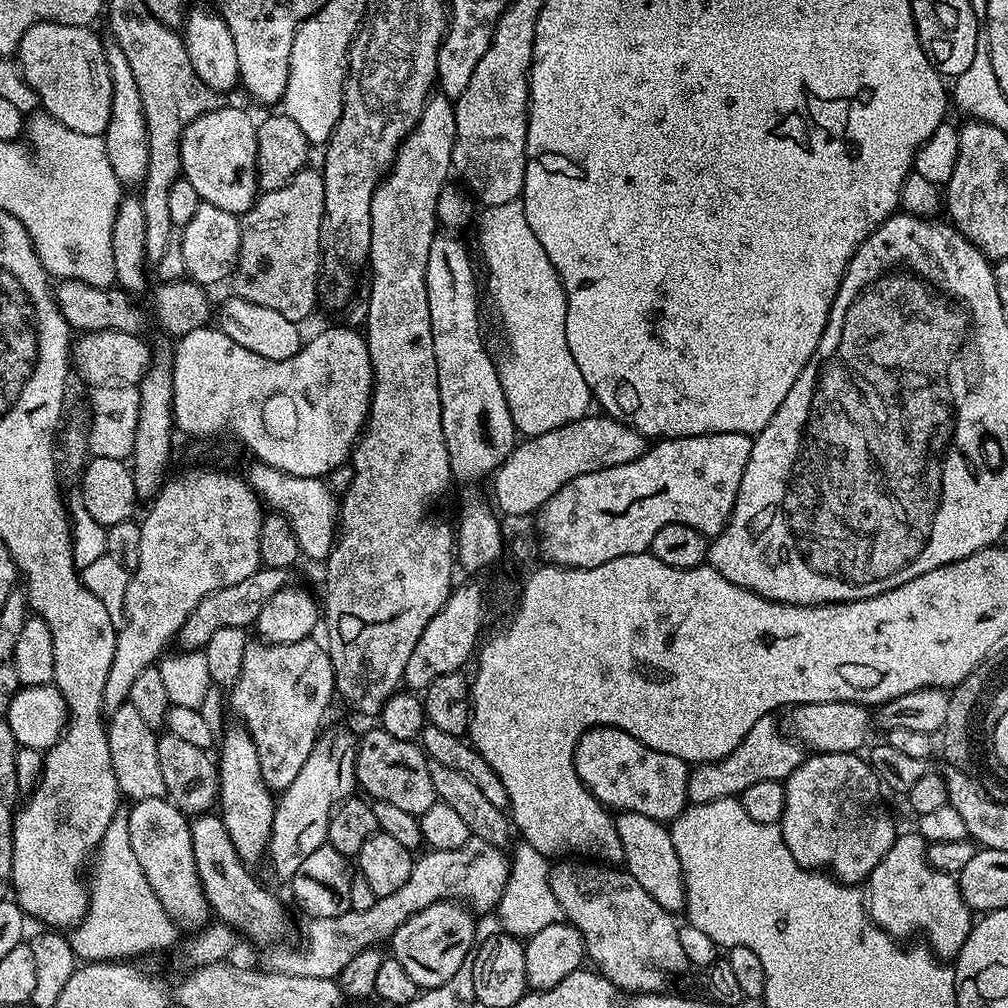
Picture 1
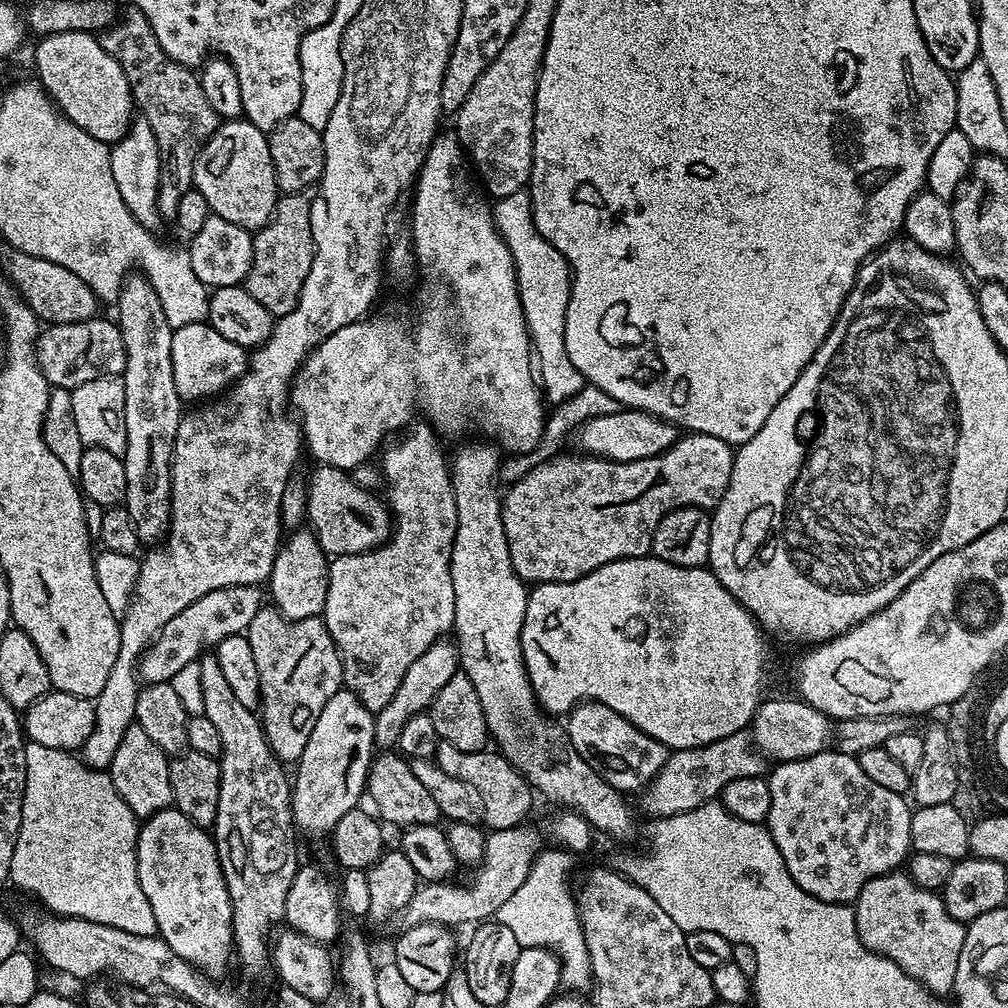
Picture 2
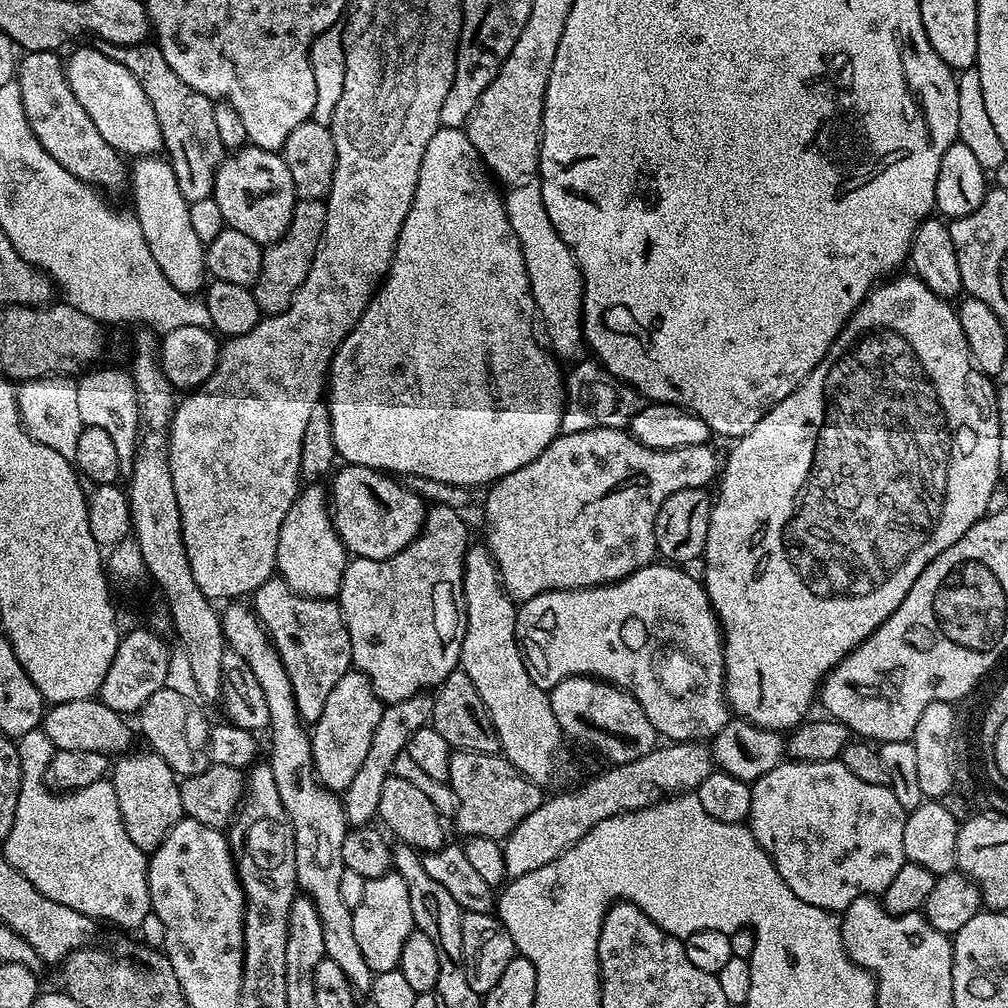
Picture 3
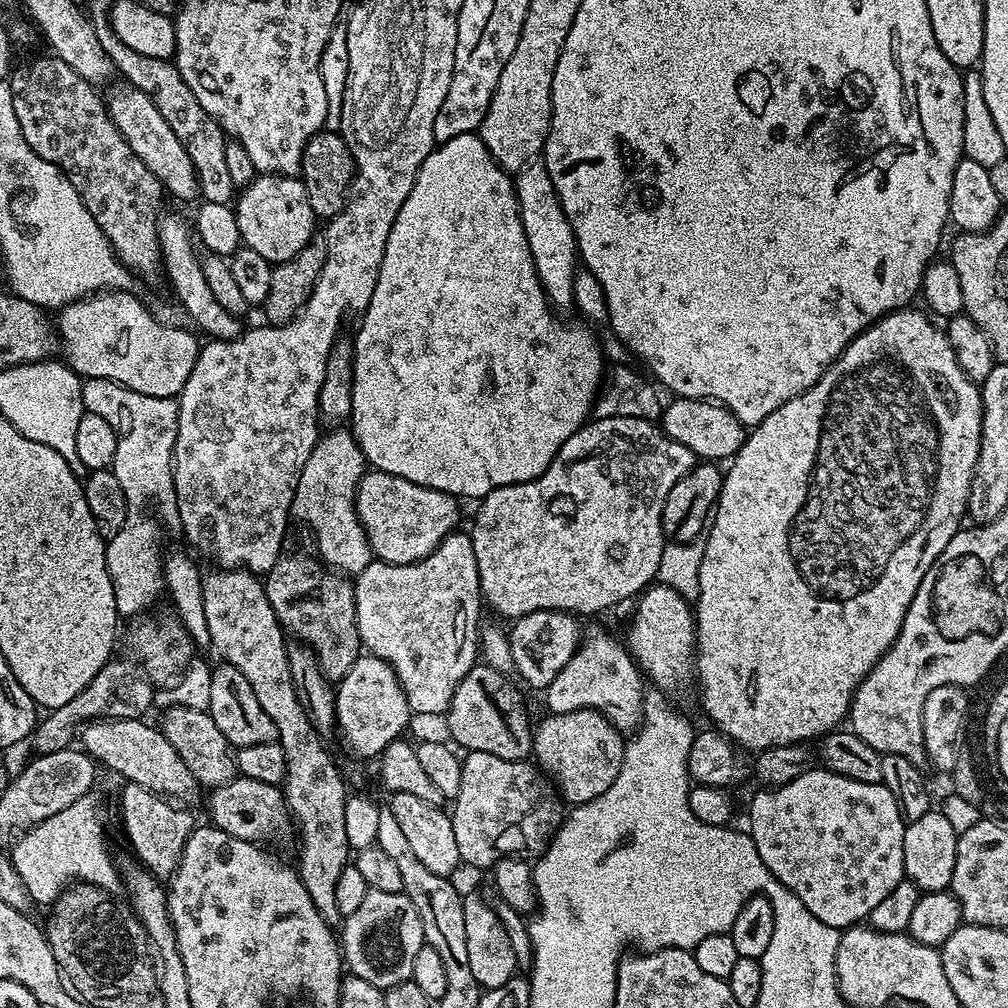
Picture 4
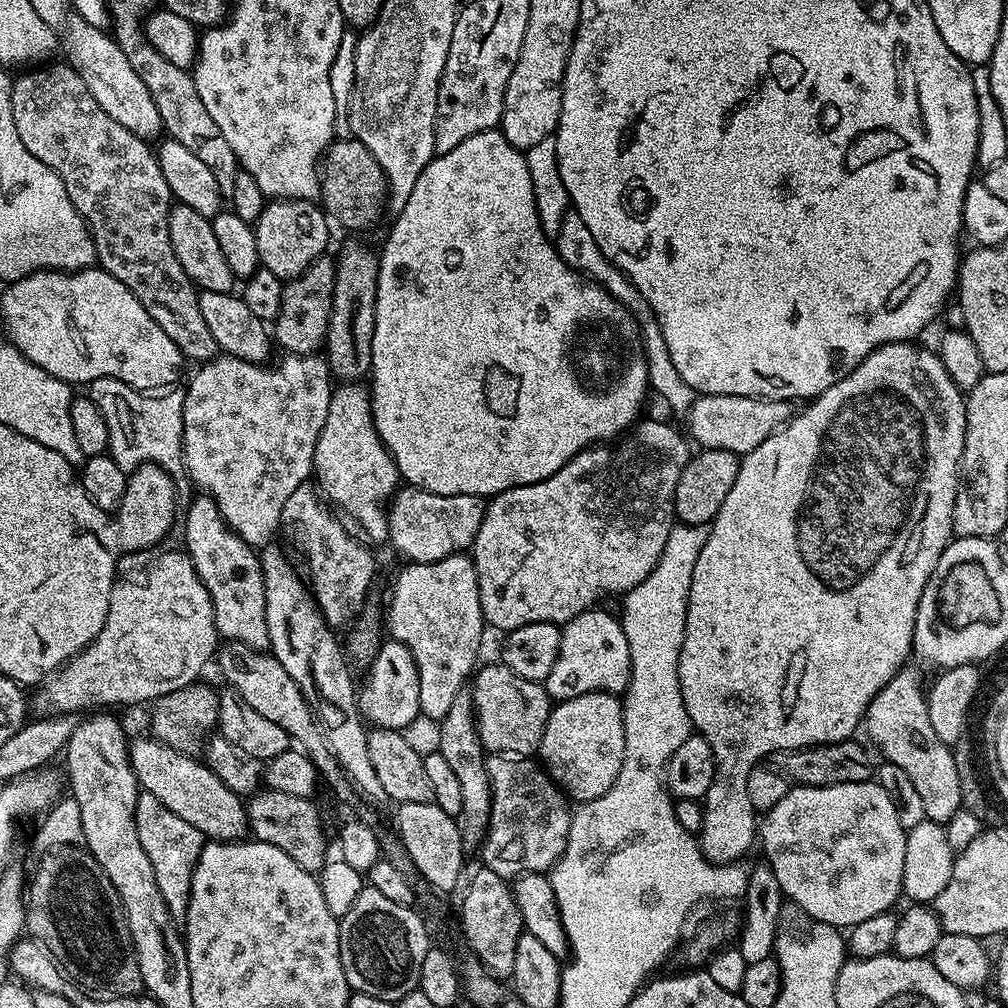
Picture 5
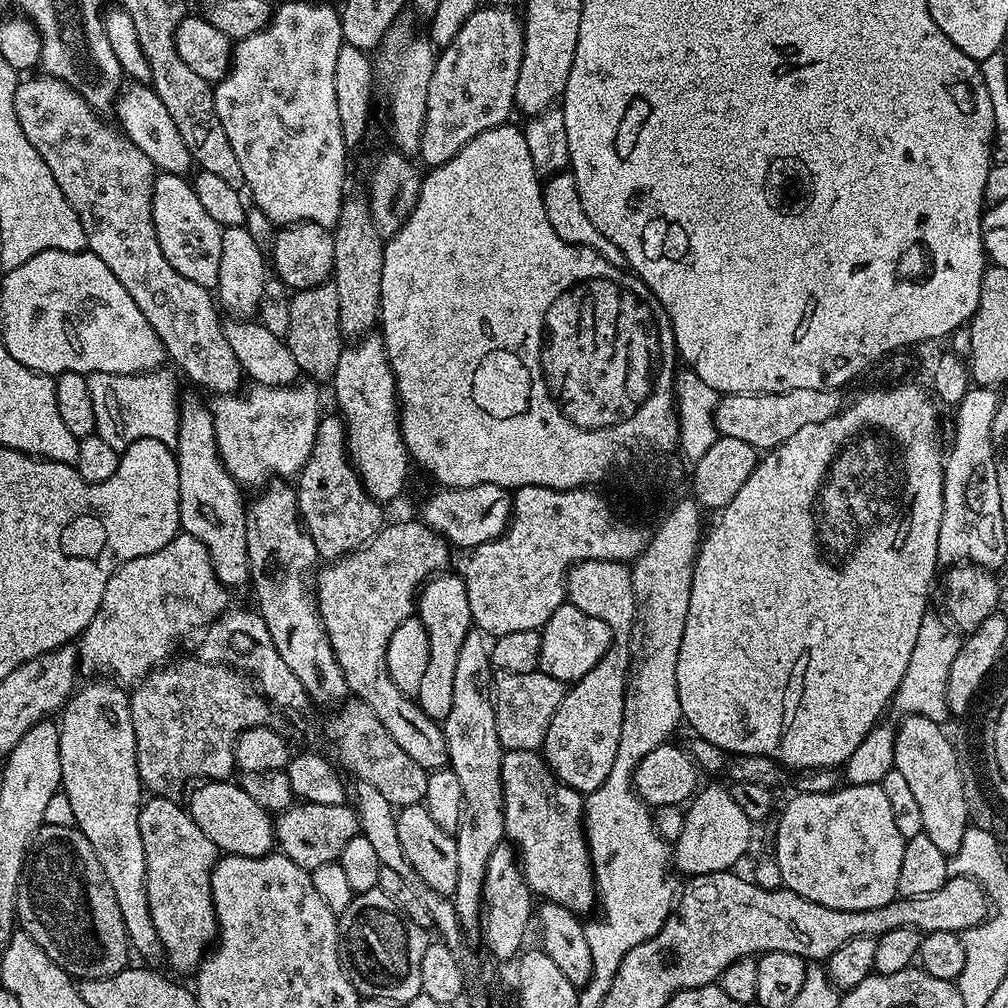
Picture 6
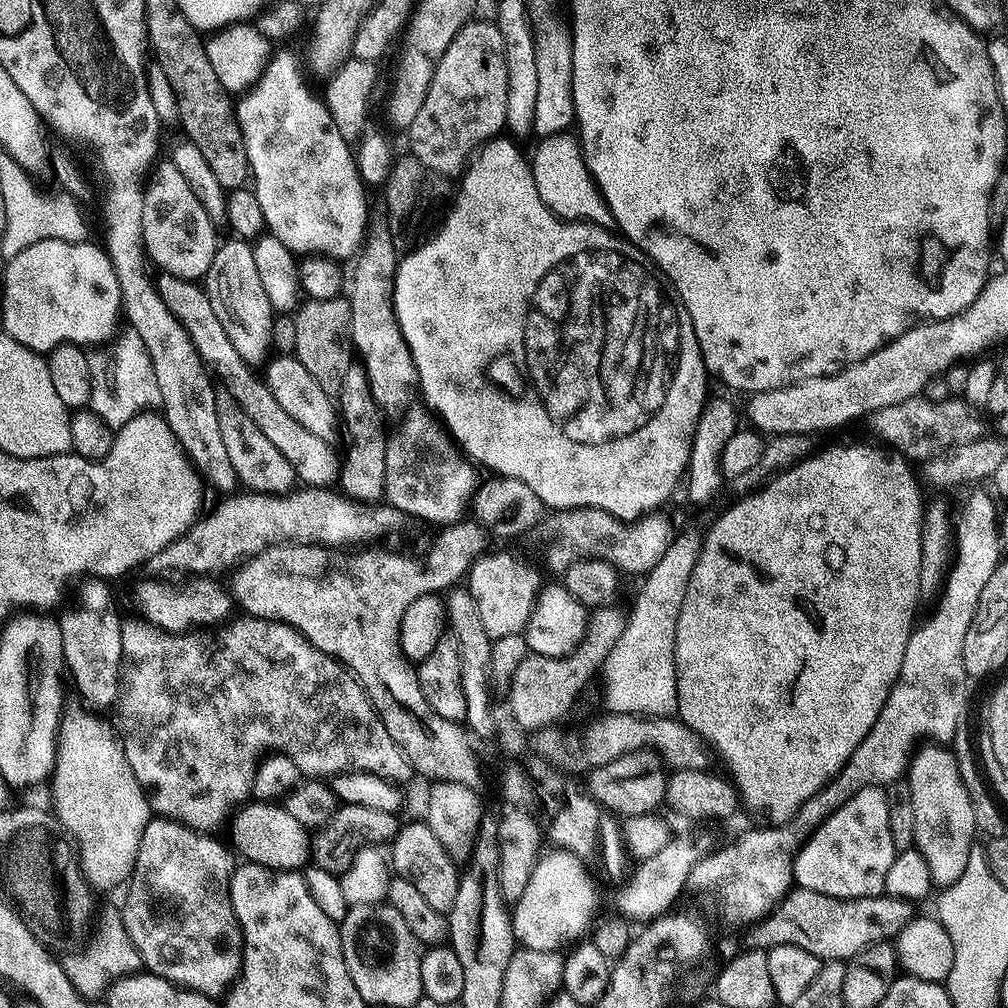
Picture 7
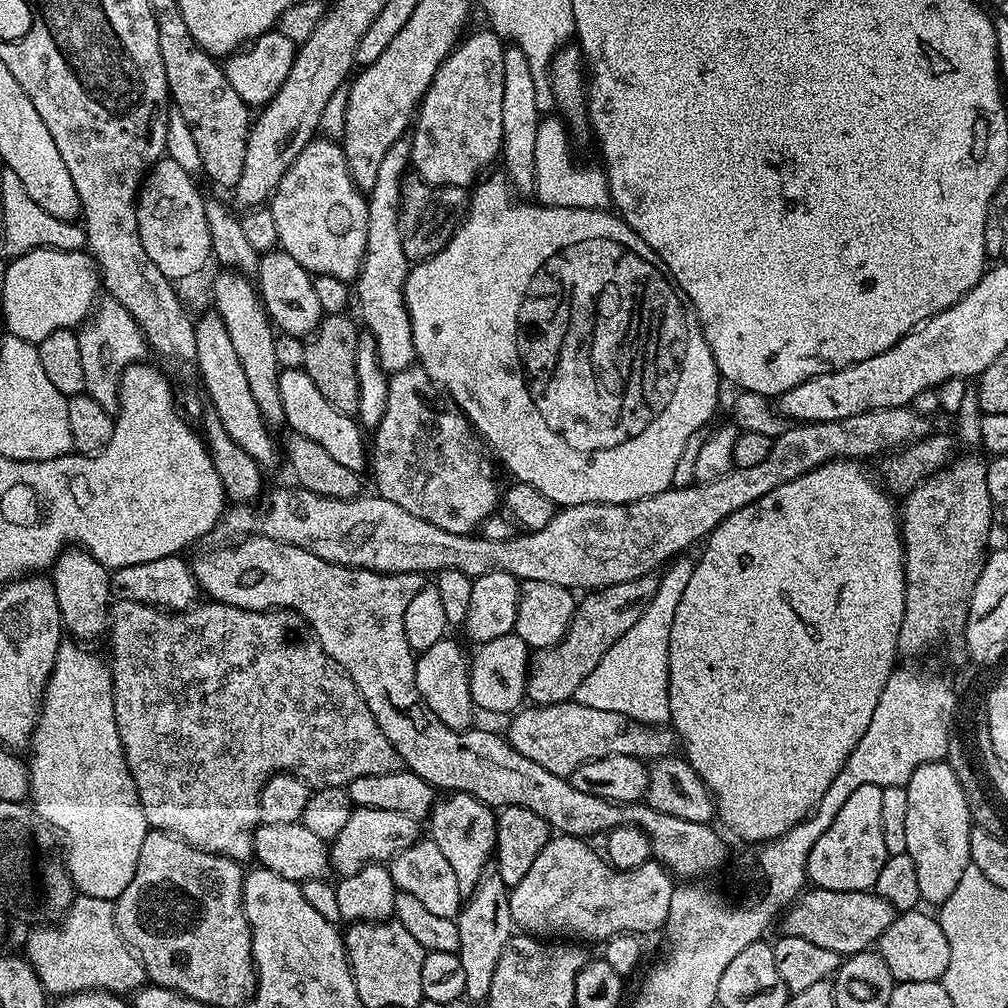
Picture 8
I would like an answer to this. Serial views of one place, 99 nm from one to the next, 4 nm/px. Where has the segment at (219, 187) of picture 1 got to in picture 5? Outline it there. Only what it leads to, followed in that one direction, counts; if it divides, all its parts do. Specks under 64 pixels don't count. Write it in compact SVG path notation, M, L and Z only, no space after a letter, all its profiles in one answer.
M273 199L265 203L254 225L261 265L285 282L301 276L315 260L325 255L328 223L330 220L323 207L310 200Z

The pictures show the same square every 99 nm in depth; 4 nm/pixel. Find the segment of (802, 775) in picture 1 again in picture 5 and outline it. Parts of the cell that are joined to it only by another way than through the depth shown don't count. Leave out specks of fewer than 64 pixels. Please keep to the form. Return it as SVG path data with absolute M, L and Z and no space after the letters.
M867 780L866 782L846 782L838 786L799 786L789 787L786 798L780 799L778 806L763 813L758 824L758 844L764 847L763 859L774 870L774 878L778 878L778 886L784 892L785 897L799 911L806 913L811 920L820 924L829 924L831 928L851 930L858 922L866 922L866 918L874 918L874 914L882 914L893 907L896 899L901 899L904 887L902 886L902 862L906 862L906 838L907 831L898 822L898 813L894 811L894 802L890 802L890 794L882 790L878 782Z

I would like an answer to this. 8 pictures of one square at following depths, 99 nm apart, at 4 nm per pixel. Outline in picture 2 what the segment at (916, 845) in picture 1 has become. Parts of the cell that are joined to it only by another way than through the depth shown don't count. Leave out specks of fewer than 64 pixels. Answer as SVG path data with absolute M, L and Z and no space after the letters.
M897 870L866 882L854 907L858 939L865 948L893 960L932 993L946 994L955 989L966 928L961 921L950 918L939 891L918 886L907 871Z

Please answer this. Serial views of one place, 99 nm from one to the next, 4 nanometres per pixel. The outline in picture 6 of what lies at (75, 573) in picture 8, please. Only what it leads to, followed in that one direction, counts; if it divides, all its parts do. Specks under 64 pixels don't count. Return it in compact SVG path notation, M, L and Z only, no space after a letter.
M88 684L85 688L83 685L77 687L76 691L68 697L68 703L64 705L62 715L59 717L61 720L58 720L62 766L60 783L62 795L70 798L70 810L74 810L75 827L88 839L94 854L98 854L98 862L102 862L102 870L106 870L106 878L110 878L110 886L114 886L114 894L118 898L118 910L122 910L122 922L126 922L128 939L135 955L137 952L138 955L144 956L145 965L156 966L158 965L156 963L164 960L164 947L158 938L158 930L154 930L152 925L148 895L144 889L146 850L142 846L140 829L142 785L136 765L136 735L132 721L132 706L129 693L123 687L112 684Z

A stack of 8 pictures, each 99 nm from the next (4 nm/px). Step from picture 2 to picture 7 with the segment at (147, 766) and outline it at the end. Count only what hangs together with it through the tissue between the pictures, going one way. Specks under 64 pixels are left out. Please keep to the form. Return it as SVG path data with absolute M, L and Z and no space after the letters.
M153 818L148 821L146 830L142 830L142 842L138 850L136 865L132 867L132 874L127 881L126 889L128 893L124 896L124 908L122 907L123 928L129 941L140 952L142 965L147 971L153 972L156 976L166 978L172 984L179 984L181 988L192 988L195 992L201 992L213 998L220 998L227 993L228 989L236 982L236 977L240 975L240 963L244 957L244 939L238 918L234 914L234 906L230 902L230 882L234 871L232 856L234 852L220 840L215 840L215 835L206 832L197 832L195 828L181 824L179 820L169 820L167 818Z

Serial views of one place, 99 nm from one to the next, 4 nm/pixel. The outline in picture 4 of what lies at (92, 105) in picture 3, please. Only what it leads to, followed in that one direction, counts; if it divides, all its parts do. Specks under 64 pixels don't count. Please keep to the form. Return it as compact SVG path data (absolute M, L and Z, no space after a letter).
M127 82L121 83L121 85L121 88L110 89L108 96L106 92L106 107L114 126L118 126L118 130L122 134L122 138L126 138L130 150L134 150L134 154L138 154L138 158L142 158L142 162L146 162L146 166L150 166L150 174L154 174L154 178L158 178L161 189L167 195L169 192L176 200L197 199L200 196L198 174L194 170L194 162L190 162L190 154L186 154L184 143L178 138L178 134L174 134L174 130L170 130L166 118L162 118L162 114L158 114L158 106L154 106L154 102L150 102L150 98L146 94L142 94L142 90L133 88Z

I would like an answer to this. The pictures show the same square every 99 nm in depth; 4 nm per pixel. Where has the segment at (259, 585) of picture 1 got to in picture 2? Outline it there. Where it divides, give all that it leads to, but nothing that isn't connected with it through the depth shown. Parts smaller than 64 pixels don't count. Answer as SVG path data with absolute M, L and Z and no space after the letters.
M251 584L222 586L222 590L210 590L210 594L202 594L202 598L186 606L182 614L170 618L170 622L166 622L166 626L156 635L156 639L141 654L138 665L139 679L144 684L169 683L174 678L174 674L182 670L182 666L197 663L205 651L204 643L215 646L226 638L247 633L250 621L262 606L260 591L257 585Z

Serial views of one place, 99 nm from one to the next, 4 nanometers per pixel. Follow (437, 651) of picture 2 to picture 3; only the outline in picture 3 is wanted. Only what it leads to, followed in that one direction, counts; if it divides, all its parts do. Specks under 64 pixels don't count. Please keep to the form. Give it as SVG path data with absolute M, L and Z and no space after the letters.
M425 693L385 707L374 730L374 738L370 738L370 751L366 753L366 759L362 761L362 766L358 766L354 782L350 782L350 786L342 793L344 816L352 828L371 825L377 819L382 802L382 786L386 786L388 777L392 775L394 758L407 749L410 734L414 734L414 730L422 730L431 721L432 710L432 696Z

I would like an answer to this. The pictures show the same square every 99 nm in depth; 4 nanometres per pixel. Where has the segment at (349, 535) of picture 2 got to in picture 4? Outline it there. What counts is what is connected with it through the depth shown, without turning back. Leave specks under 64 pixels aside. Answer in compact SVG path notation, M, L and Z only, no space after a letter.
M375 470L365 471L364 477L360 480L360 485L356 487L356 513L362 522L362 526L366 530L366 538L372 547L373 557L375 557L377 561L385 564L412 564L414 561L421 560L422 558L426 558L430 555L430 553L432 553L433 550L437 548L451 532L457 531L459 524L456 523L460 520L460 504L461 501L457 499L457 497L452 496L449 492L434 490L433 488L428 488L427 486L418 486L406 478L398 478L394 474L386 474L385 472L378 472Z

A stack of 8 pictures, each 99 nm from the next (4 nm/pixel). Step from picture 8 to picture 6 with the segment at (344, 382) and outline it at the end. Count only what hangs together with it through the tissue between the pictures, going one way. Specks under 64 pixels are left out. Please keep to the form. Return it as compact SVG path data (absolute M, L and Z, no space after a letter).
M332 282L320 284L317 288L302 288L291 293L290 330L286 343L294 362L298 362L301 373L312 382L331 382L338 370L338 358L346 351L345 337L340 335L338 294Z

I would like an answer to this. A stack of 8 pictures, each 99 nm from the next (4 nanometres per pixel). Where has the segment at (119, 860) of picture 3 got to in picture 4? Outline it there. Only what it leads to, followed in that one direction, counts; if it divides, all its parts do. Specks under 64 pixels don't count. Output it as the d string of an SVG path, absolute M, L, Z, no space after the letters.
M96 794L78 798L74 806L58 810L58 814L38 822L17 840L20 841L10 848L12 865L18 870L18 878L22 878L33 905L51 906L73 882L92 884L109 894L121 891L122 872L112 861L108 832L104 829L104 808Z

